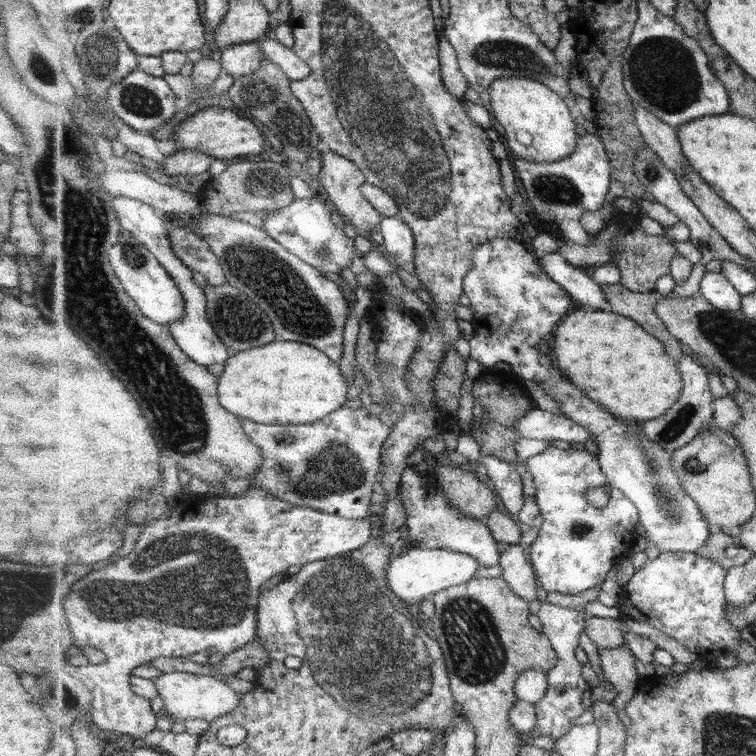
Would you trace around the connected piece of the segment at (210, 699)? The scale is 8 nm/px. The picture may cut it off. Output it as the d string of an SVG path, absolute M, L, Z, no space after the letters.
M185 672L163 673L155 679L159 697L163 702L163 711L170 715L172 720L185 721L189 719L208 720L212 723L219 717L227 716L235 710L243 697L239 697L237 691L231 689L225 680L217 677Z

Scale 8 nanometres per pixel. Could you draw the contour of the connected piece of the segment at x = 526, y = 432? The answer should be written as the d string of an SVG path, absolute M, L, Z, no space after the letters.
M531 410L523 418L517 419L514 428L523 438L534 438L535 440L560 440L566 442L596 442L596 436L585 429L581 424L564 415L551 414L545 410Z

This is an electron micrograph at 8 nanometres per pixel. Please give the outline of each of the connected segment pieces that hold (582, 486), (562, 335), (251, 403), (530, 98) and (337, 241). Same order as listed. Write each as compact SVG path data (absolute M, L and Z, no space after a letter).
M551 445L544 451L527 458L525 466L534 482L536 501L544 516L544 523L535 541L529 546L531 562L538 574L539 585L547 593L559 592L573 595L591 590L597 585L600 586L601 582L607 580L609 572L615 568L618 561L630 555L631 548L635 546L635 540L638 537L635 533L635 526L637 522L640 522L639 509L636 504L615 487L610 490L610 502L603 508L597 508L587 500L586 490L592 486L609 485L609 481L602 471L598 455L587 452L585 449L564 450Z
M583 308L567 316L563 324L555 332L555 356L559 368L587 392L593 400L599 400L601 404L607 404L615 416L623 416L625 420L655 420L659 416L665 416L667 410L679 400L682 395L684 382L681 380L681 372L677 370L676 360L673 360L667 352L665 345L655 336L651 336L647 330L643 330L636 320L615 312L593 310Z
M271 342L267 346L243 350L227 359L223 372L218 378L218 393L221 404L228 412L233 412L242 419L249 419L259 424L313 424L339 411L347 402L349 385L339 370L339 362L329 360L330 356L310 344L297 342Z
M503 77L490 84L489 94L490 112L506 130L504 141L516 158L537 162L537 164L559 162L577 150L581 136L575 132L575 126L577 126L575 118L571 116L571 110L567 108L563 97L549 85L533 80L531 77Z
M317 198L296 199L291 206L267 212L267 218L263 219L263 228L269 236L278 240L301 260L307 261L307 264L315 266L321 273L339 274L349 268L355 258L364 260L365 253L357 250L353 237L343 234L343 229L333 222L332 210L329 203Z

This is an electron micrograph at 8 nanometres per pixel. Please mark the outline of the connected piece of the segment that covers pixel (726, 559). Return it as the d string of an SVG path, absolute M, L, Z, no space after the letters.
M711 528L707 542L697 553L703 558L714 560L717 564L722 564L723 568L727 570L747 564L749 559L754 555L752 550L737 544L735 538L729 535L726 530L714 528Z

